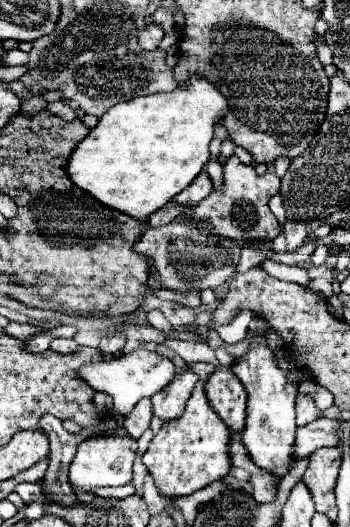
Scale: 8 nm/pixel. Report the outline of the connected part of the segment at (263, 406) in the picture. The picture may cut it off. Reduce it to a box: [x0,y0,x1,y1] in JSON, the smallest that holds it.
[233,336,297,478]

